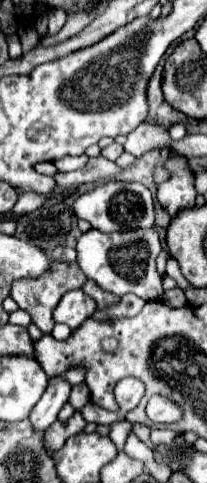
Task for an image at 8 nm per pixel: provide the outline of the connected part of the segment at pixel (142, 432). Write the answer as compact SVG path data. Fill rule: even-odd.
M133 424L132 431L135 433L135 435L142 440L151 450L154 450L156 445L152 443L150 440L150 433L152 432L152 429L140 424Z

